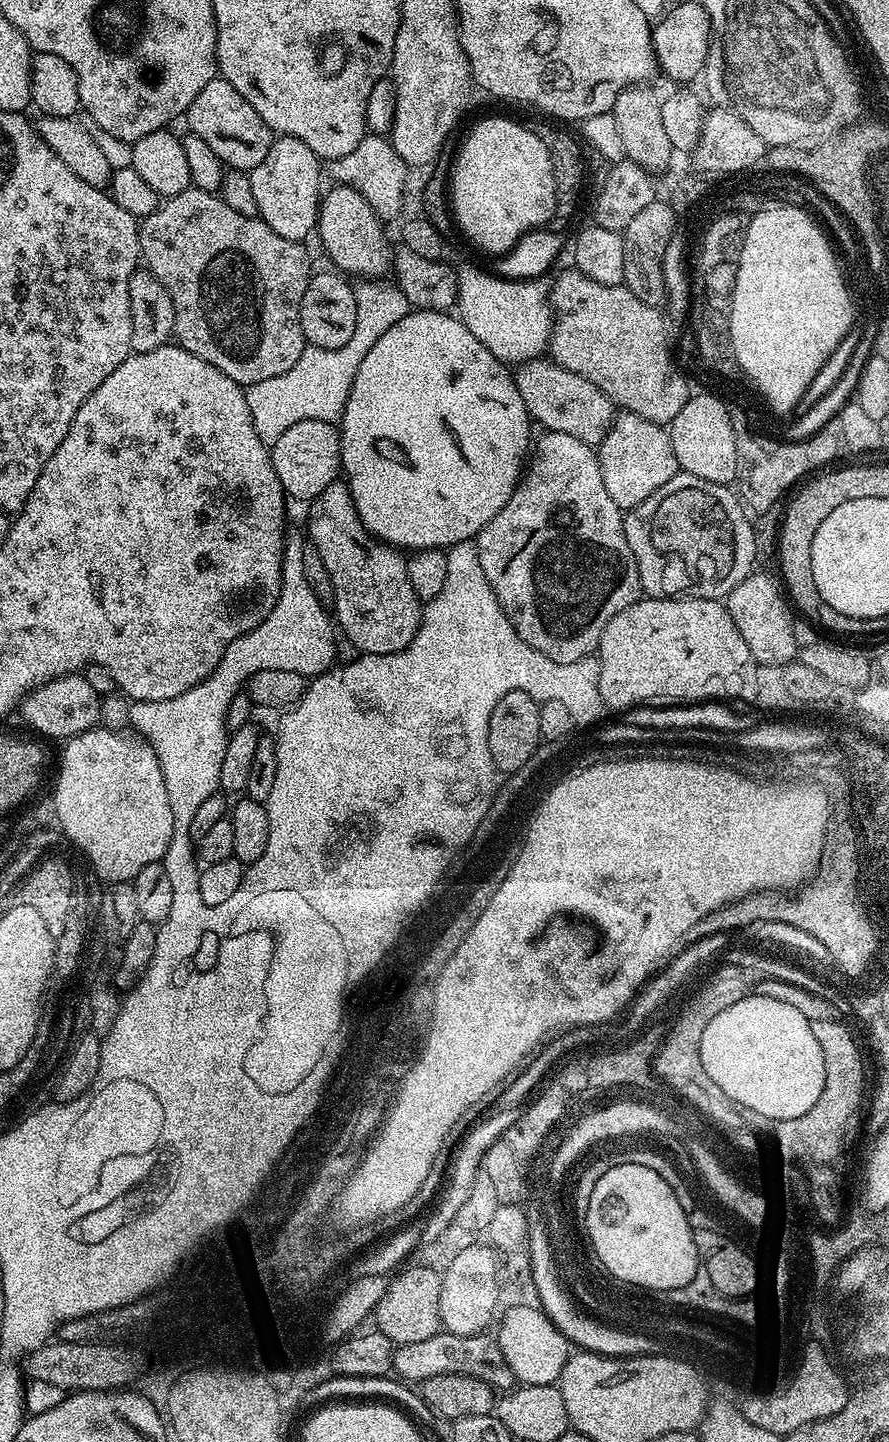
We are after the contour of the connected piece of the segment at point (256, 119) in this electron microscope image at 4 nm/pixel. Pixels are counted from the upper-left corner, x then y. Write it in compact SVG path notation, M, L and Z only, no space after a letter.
M217 78L206 82L206 90L194 98L194 102L188 107L186 121L188 120L187 131L198 138L206 138L207 144L218 154L218 158L232 170L251 173L262 158L266 158L266 153L270 151L270 146L274 139L274 133L268 127L268 123L230 86L230 82L223 78Z

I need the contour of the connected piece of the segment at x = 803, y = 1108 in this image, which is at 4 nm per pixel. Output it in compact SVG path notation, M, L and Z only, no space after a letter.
M772 994L744 997L734 1002L734 1006L726 1006L722 1014L714 1014L714 1018L710 1018L710 1026L702 1030L700 1061L704 1068L703 1075L712 1079L714 1087L721 1088L734 1103L757 1112L757 1117L773 1122L799 1122L802 1114L806 1114L818 1102L826 1083L822 1049L818 1046L818 1039L814 1038L811 1020L798 1014L792 1003L783 998L775 1000Z

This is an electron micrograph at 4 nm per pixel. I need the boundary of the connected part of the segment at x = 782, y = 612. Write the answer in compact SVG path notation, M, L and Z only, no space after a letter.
M753 571L742 582L738 582L734 590L728 592L726 607L757 665L764 667L765 664L768 668L780 670L797 659L798 643L796 644L796 628L792 625L794 612L790 601L783 587L773 580L764 572Z

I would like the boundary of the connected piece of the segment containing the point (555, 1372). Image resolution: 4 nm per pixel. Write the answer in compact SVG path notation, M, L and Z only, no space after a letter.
M518 1304L510 1307L500 1322L496 1341L502 1350L503 1358L510 1366L513 1377L521 1385L557 1383L572 1346L546 1313L539 1307L533 1306Z

